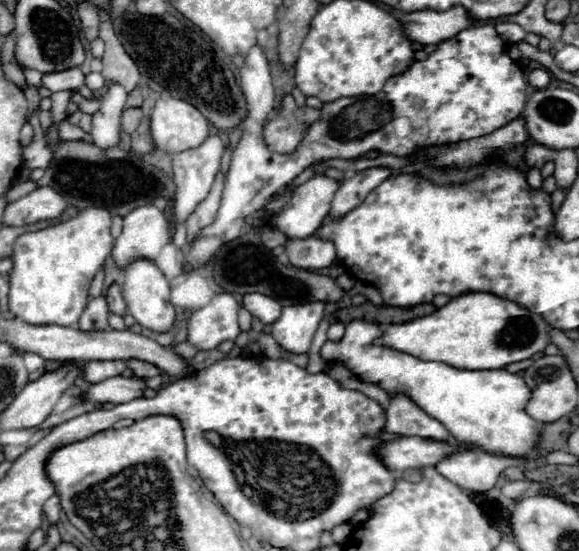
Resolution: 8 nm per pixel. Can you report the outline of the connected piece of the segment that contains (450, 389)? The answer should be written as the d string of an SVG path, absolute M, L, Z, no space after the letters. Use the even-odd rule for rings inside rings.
M355 320L355 322L347 324L347 330L345 330L345 336L341 342L327 340L323 344L321 356L327 362L345 364L363 382L379 384L387 392L395 392L395 388L403 388L403 392L407 392L407 396L411 396L411 400L415 400L415 404L419 404L419 408L423 408L429 416L435 416L435 420L439 420L451 432L451 436L461 444L485 448L491 452L501 452L507 456L525 456L525 454L533 452L533 448L537 444L537 430L535 430L537 422L531 420L531 416L527 416L527 412L525 412L525 404L531 398L531 390L527 388L525 380L519 374L511 374L503 368L483 372L483 370L457 370L443 362L425 362L411 354L403 354L403 352L395 352L391 348L379 348L379 346L371 344L371 340L375 340L375 336L379 336L379 332L383 332L383 328L379 324Z

